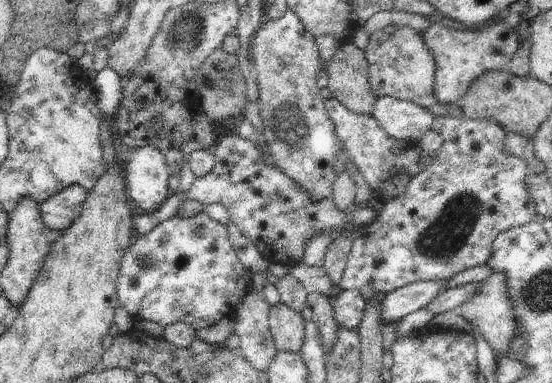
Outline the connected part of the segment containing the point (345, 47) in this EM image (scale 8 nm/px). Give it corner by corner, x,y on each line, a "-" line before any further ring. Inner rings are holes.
352,41
340,44
337,52
330,58
325,72
328,76
328,88
345,108
354,113
362,115
371,115
378,99
372,92
367,80
367,71
369,64
365,58
364,51
359,49

